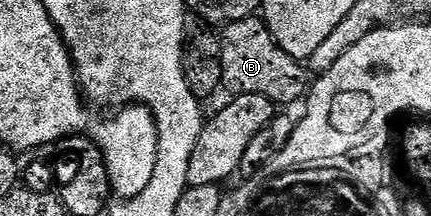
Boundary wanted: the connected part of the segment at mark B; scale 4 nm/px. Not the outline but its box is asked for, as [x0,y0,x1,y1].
[219,16,310,106]

